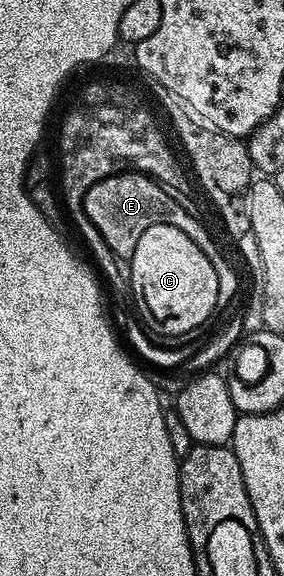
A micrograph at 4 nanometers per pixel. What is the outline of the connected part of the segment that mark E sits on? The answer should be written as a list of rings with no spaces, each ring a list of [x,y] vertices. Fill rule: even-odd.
[[[115,173],[84,192],[82,211],[88,221],[94,223],[98,235],[102,235],[112,254],[118,259],[130,259],[134,255],[134,247],[138,247],[138,239],[142,239],[150,227],[173,225],[186,235],[190,235],[192,229],[203,231],[206,228],[201,218],[191,217],[168,193],[171,192],[147,173]]]

